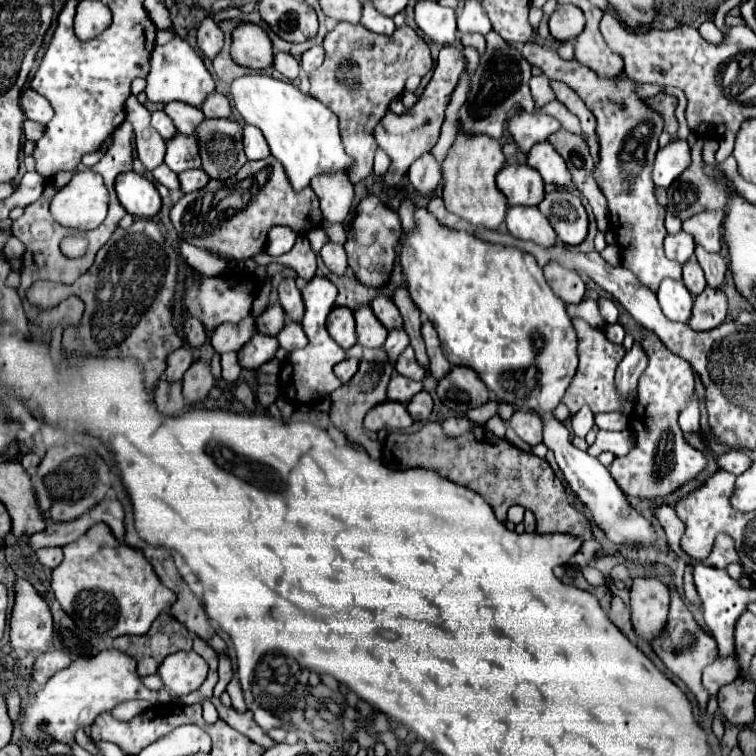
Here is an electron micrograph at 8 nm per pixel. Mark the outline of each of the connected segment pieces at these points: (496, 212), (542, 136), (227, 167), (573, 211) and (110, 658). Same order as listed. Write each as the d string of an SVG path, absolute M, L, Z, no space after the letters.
M458 123L456 141L442 161L442 199L450 213L482 225L486 229L498 229L506 215L506 197L496 187L496 173L504 167L504 153L500 143L490 135L468 135Z
M520 113L508 119L508 133L522 153L528 153L532 145L546 141L554 131L560 129L560 123L544 113Z
M204 119L194 133L200 143L202 169L212 179L230 179L246 163L242 151L242 125L232 119Z
M552 191L538 209L550 219L558 239L566 245L580 245L588 235L588 215L582 201L568 191Z
M116 649L100 651L94 657L72 661L66 669L58 671L42 689L38 689L34 695L28 695L28 699L24 701L22 731L30 741L48 743L56 739L62 743L72 743L78 727L92 725L100 713L112 711L118 703L128 699L146 699L156 705L168 703L170 693L146 689L136 673L136 661L130 655Z

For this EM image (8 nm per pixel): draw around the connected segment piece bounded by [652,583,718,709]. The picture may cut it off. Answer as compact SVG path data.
M670 583L670 599L672 599L672 603L670 603L668 621L666 621L662 633L660 633L656 639L652 639L652 649L654 649L656 655L664 661L664 665L666 665L676 677L680 677L680 679L690 687L690 691L692 691L692 693L696 695L696 699L698 699L700 709L704 709L710 695L708 695L708 691L706 691L704 685L702 685L702 669L716 659L716 655L718 655L718 645L716 645L716 641L714 641L712 635L708 635L706 631L700 629L700 625L696 623L696 619L694 619L692 613L688 611L686 603L684 603L682 597L678 595L674 583Z

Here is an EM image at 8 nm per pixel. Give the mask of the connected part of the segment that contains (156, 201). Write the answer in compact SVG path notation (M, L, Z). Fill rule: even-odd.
M134 171L118 175L116 193L118 193L118 199L124 205L124 209L136 217L150 219L162 207L162 199L160 199L160 193L154 187L154 183L148 177L142 177Z

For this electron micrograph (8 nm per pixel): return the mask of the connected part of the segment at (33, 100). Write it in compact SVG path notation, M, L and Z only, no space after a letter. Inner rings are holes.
M28 89L22 93L20 97L20 107L24 111L24 115L30 119L30 121L36 121L40 125L46 125L50 123L50 119L54 117L54 111L48 103L48 99L44 99L42 95L38 95L36 91Z

